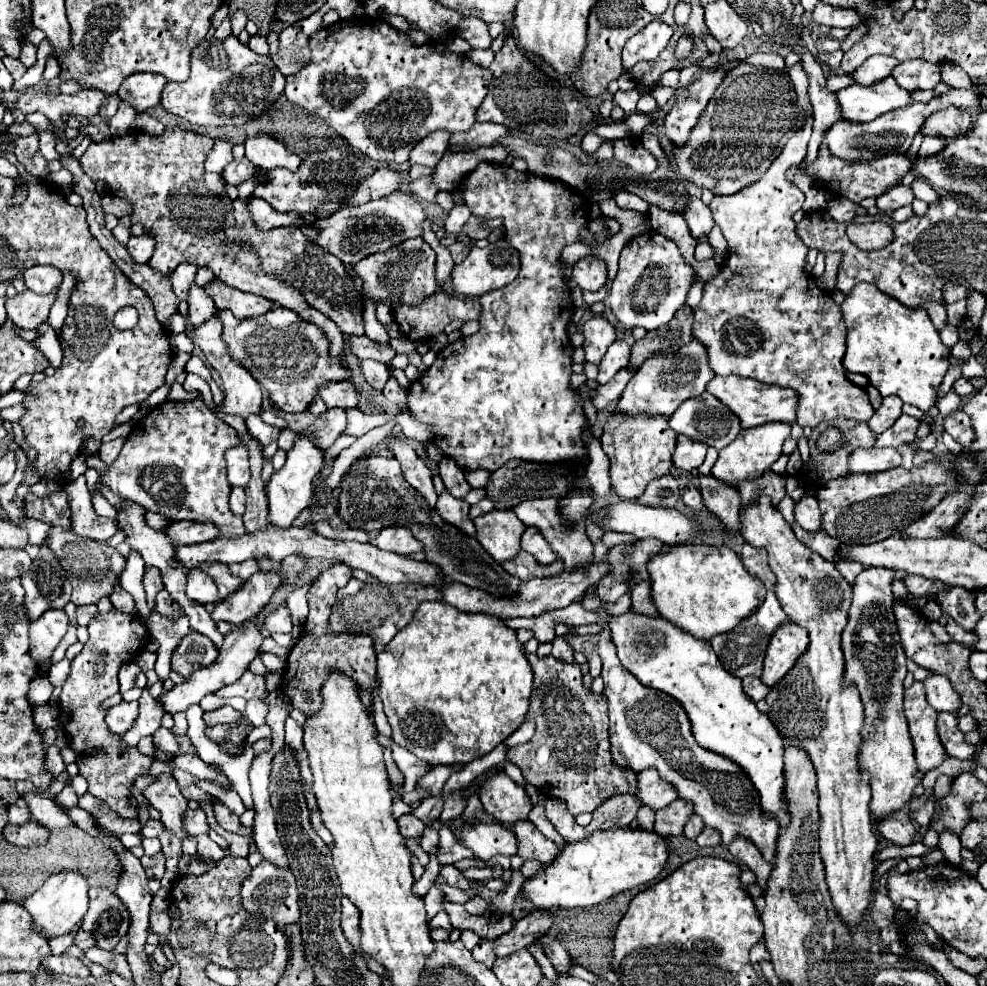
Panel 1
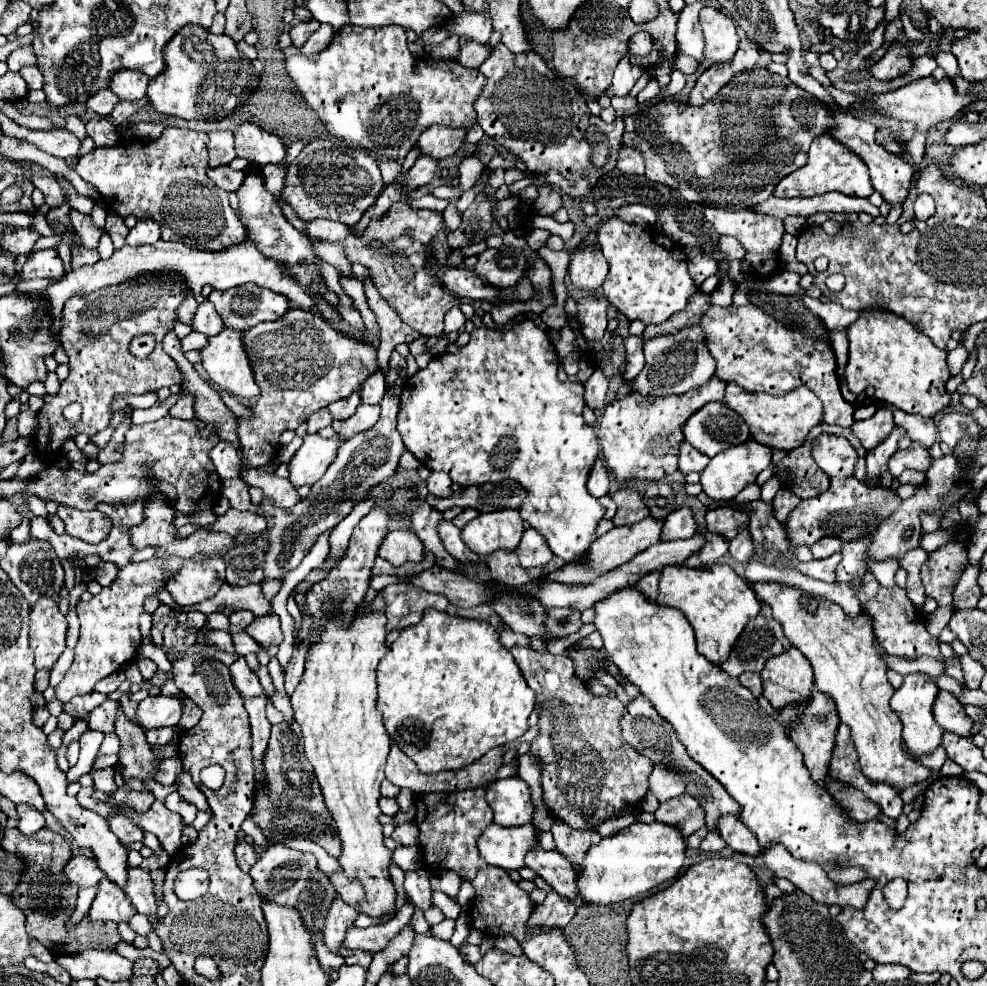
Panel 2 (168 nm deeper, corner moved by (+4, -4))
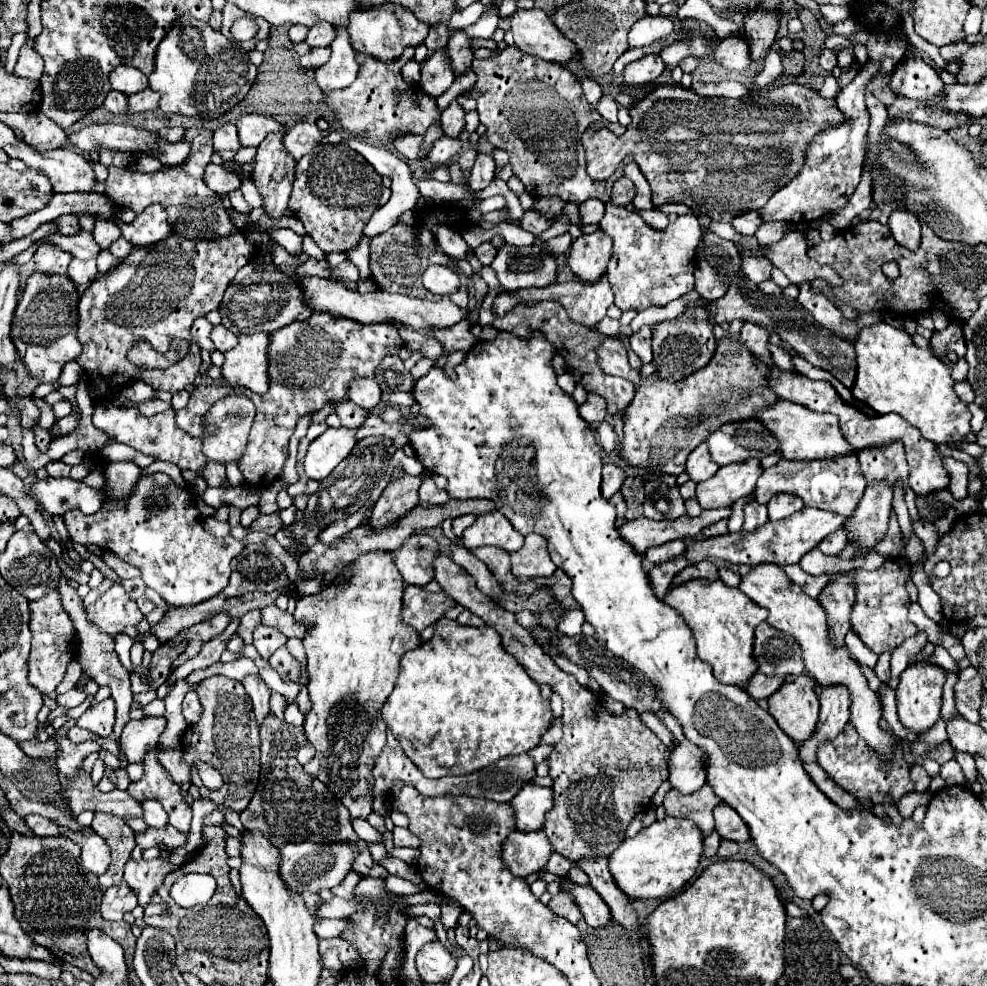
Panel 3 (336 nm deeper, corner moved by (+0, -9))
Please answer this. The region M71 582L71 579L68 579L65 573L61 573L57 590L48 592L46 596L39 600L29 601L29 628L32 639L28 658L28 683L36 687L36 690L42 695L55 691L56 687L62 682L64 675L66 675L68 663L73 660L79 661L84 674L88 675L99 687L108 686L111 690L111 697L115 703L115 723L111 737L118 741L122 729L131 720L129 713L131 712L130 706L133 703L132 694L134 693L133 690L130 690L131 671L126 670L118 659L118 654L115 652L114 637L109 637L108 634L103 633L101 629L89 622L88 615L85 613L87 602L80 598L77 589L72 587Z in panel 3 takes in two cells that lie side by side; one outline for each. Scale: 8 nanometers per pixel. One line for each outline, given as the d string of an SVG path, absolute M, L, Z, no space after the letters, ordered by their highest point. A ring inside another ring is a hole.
M61 573L57 593L60 595L64 610L66 610L69 618L72 619L73 626L75 626L78 643L76 660L79 661L82 672L88 675L99 687L108 686L110 688L111 697L115 703L115 723L111 737L118 741L122 729L131 720L129 713L131 712L130 706L133 703L132 694L134 693L133 690L130 690L131 671L126 670L118 659L118 654L115 652L114 637L109 637L108 634L103 633L101 629L89 622L88 615L85 613L87 602L80 598L77 589L72 587L71 582L71 579L68 579L65 573Z
M57 590L39 600L29 601L29 628L32 633L28 658L28 683L42 695L56 690L66 675L68 663L77 657L77 634L72 619L62 606Z

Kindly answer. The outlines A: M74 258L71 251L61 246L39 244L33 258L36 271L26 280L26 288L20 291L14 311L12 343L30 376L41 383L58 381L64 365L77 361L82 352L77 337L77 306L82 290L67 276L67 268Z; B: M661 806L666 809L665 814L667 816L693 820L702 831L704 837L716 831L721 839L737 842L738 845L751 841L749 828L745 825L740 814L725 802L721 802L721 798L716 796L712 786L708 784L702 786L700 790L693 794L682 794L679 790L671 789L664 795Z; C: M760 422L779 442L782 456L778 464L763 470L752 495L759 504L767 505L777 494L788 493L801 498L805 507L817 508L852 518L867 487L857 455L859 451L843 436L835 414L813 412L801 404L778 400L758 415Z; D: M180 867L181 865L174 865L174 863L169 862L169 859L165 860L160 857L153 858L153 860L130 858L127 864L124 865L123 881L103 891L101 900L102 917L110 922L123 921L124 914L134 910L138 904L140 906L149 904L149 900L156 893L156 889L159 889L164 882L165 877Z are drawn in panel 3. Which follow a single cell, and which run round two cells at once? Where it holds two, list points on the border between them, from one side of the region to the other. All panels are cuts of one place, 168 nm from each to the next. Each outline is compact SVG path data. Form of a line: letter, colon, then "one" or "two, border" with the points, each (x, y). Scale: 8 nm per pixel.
A: two, border (36, 271), (51, 273), (66, 275)
B: two, border (720, 801), (712, 810), (715, 830)
C: two, border (856, 455), (849, 453), (843, 456), (820, 459), (788, 459), (782, 457)
D: two, border (123, 881), (135, 892), (138, 903)

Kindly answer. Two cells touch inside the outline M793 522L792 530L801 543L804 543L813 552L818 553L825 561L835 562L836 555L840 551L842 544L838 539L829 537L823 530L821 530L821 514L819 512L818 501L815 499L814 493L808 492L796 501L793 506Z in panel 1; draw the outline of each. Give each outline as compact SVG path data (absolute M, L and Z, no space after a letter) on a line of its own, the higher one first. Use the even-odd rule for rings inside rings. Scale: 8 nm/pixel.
M808 492L793 506L795 523L806 531L821 531L821 514L814 493Z
M793 522L792 530L796 538L810 550L818 553L825 561L835 562L836 555L842 546L838 539L829 537L823 530L814 532L806 531L795 522Z

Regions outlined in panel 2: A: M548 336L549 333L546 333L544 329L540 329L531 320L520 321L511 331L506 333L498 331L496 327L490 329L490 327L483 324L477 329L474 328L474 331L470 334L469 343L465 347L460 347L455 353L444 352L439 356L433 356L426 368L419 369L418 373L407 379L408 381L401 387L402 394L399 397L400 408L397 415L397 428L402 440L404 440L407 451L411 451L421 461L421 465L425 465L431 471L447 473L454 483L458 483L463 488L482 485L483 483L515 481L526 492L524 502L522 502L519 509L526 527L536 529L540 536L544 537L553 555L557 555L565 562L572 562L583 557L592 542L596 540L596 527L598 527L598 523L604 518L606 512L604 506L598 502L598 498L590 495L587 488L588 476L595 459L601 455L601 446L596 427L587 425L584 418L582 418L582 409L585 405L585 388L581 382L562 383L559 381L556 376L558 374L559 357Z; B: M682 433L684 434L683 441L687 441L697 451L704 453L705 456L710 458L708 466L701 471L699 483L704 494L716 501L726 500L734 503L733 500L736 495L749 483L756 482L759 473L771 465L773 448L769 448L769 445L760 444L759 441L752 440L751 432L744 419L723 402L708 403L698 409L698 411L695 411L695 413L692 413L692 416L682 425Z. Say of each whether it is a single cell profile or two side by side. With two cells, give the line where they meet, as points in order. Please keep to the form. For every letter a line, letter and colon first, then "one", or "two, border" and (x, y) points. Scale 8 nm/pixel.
A: one
B: two, border (750, 438), (747, 438), (740, 444), (734, 444), (710, 458)

